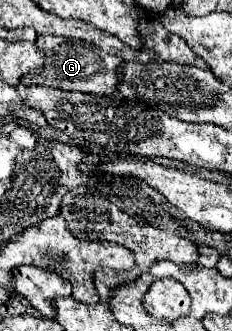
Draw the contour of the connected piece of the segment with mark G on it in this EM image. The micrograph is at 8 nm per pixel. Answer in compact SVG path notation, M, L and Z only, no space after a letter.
M38 36L36 44L46 54L44 70L38 76L28 74L26 78L22 78L22 84L26 84L26 86L44 84L44 86L52 86L52 88L78 90L78 92L86 92L86 94L98 94L98 96L106 96L116 90L116 84L118 84L116 68L122 60L106 54L98 46L94 46L90 42L78 42L78 40L70 40L70 38L58 38L58 36Z

